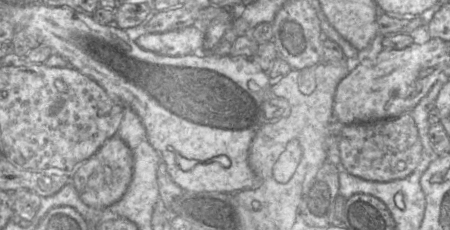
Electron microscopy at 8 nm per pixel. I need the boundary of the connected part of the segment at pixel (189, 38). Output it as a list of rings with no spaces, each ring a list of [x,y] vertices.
[[[195,26],[163,33],[144,33],[135,43],[147,50],[164,56],[201,54],[204,48],[205,31]]]

